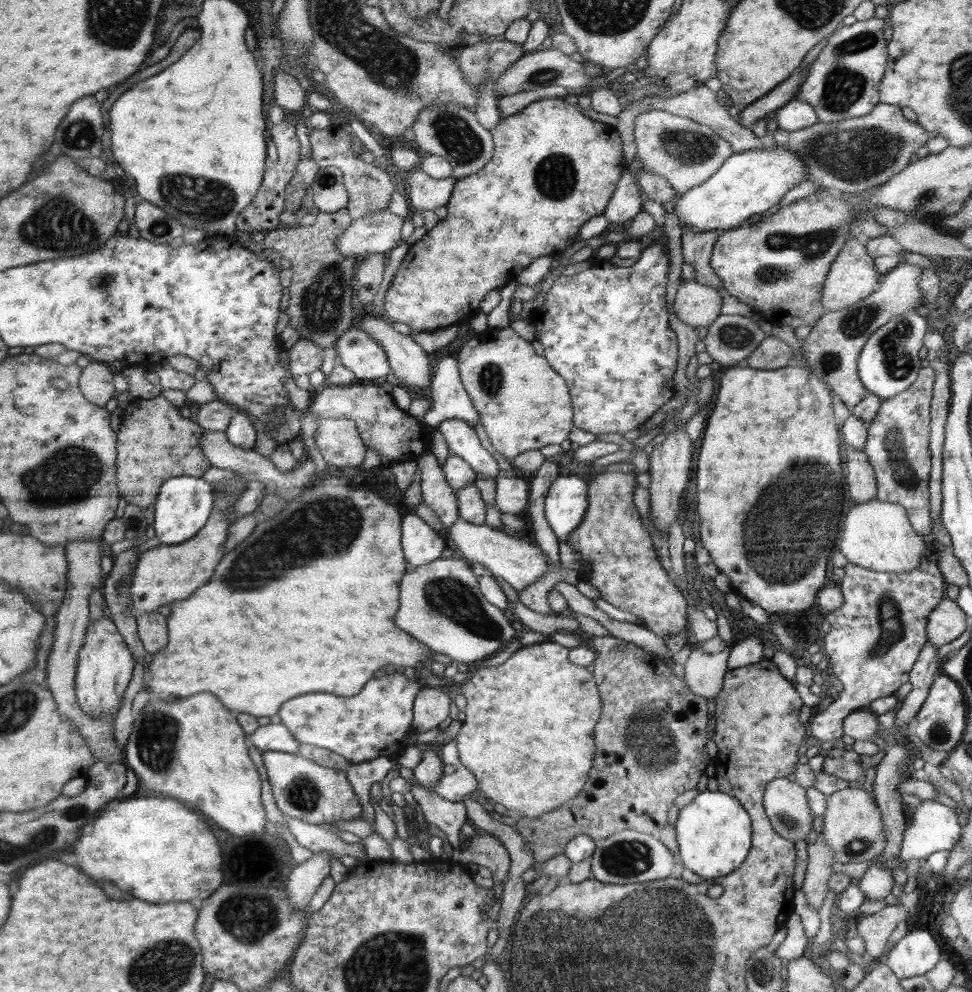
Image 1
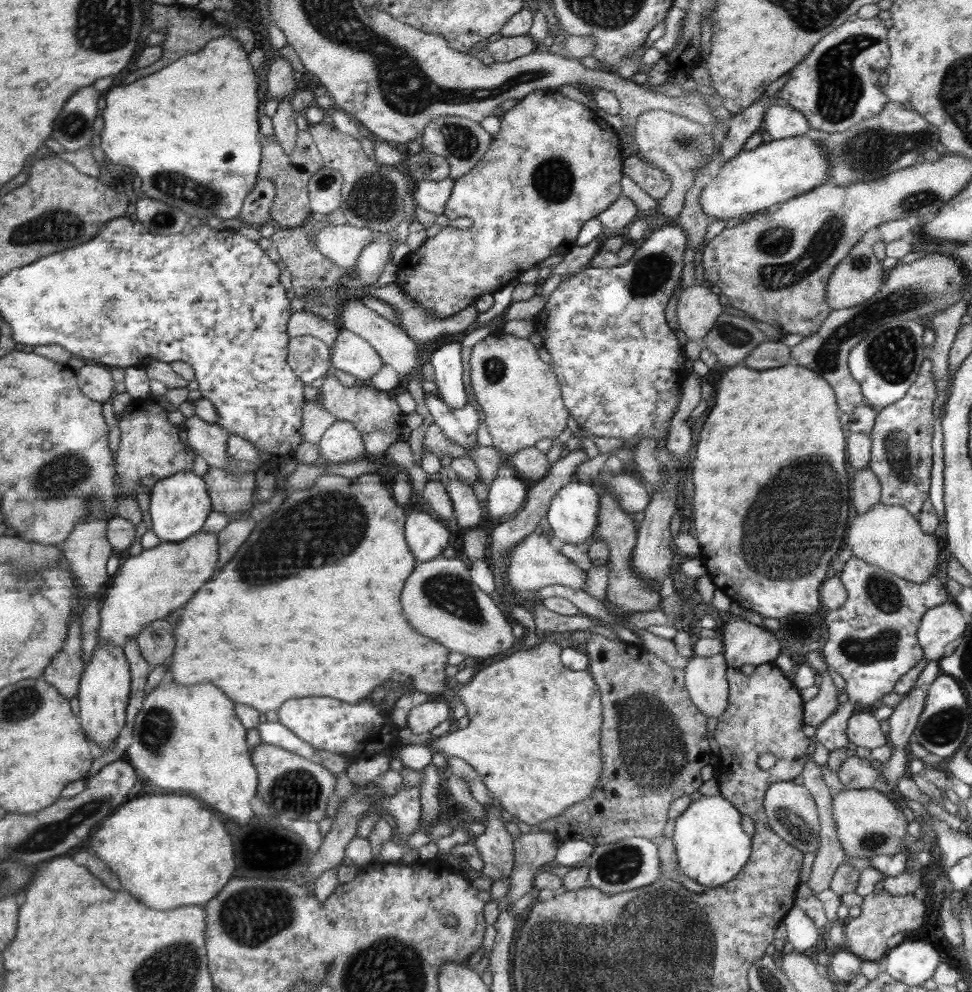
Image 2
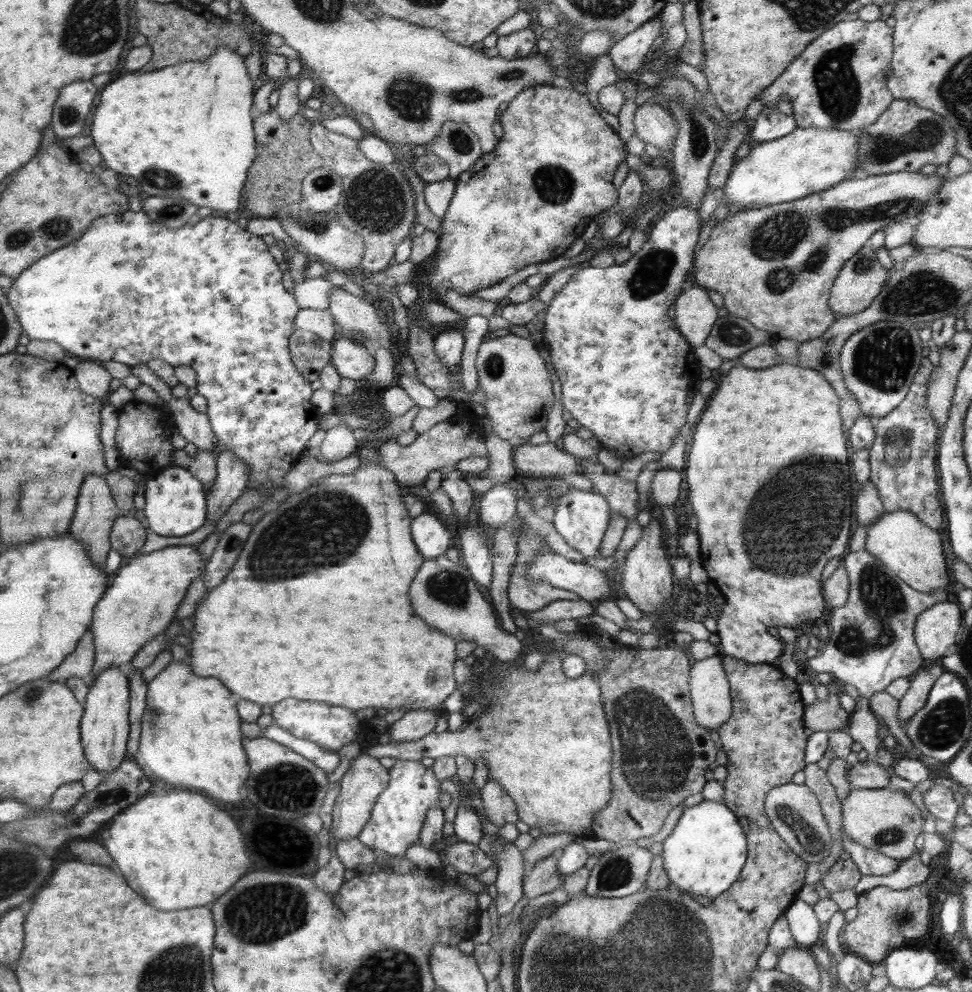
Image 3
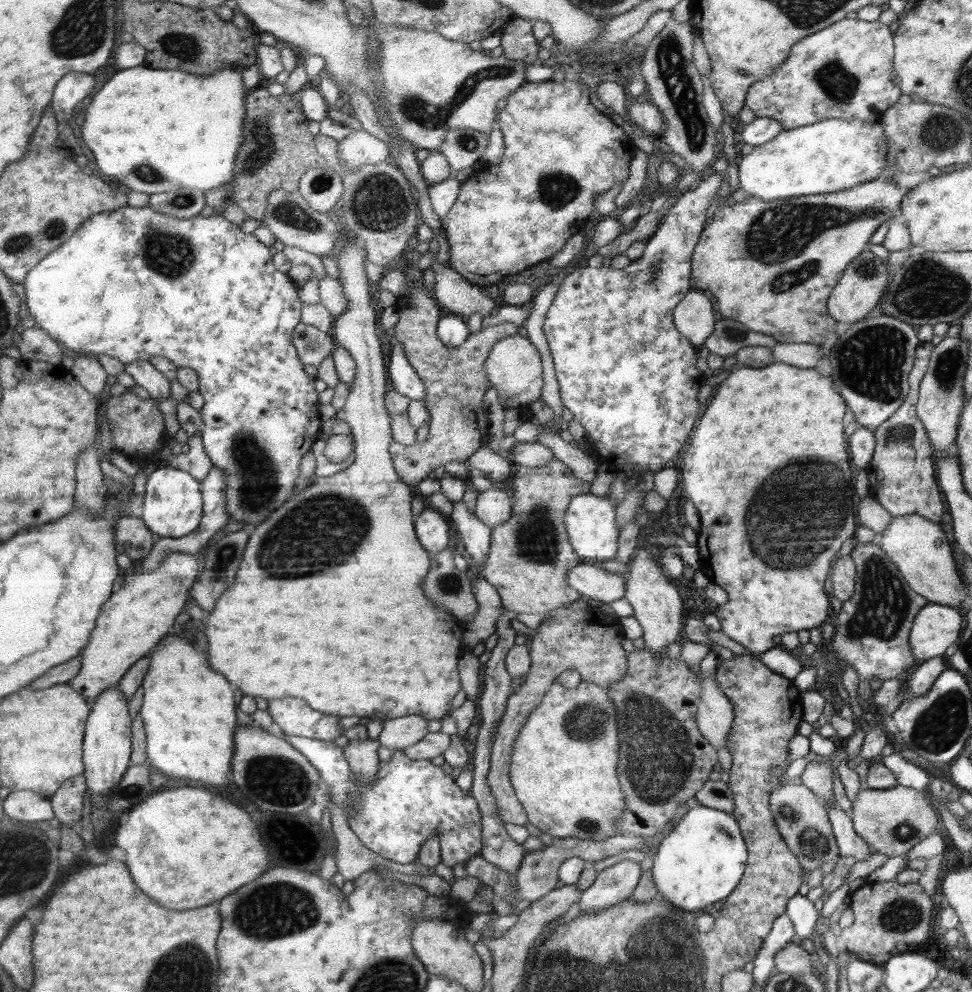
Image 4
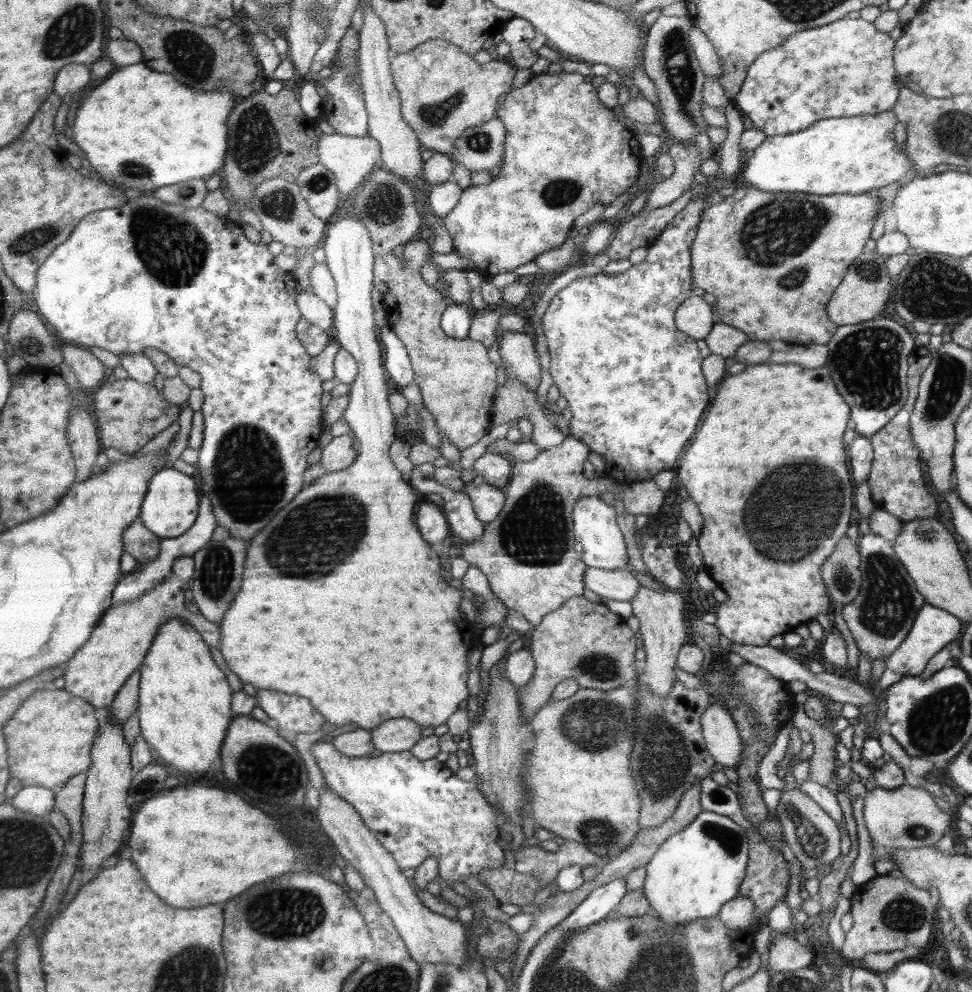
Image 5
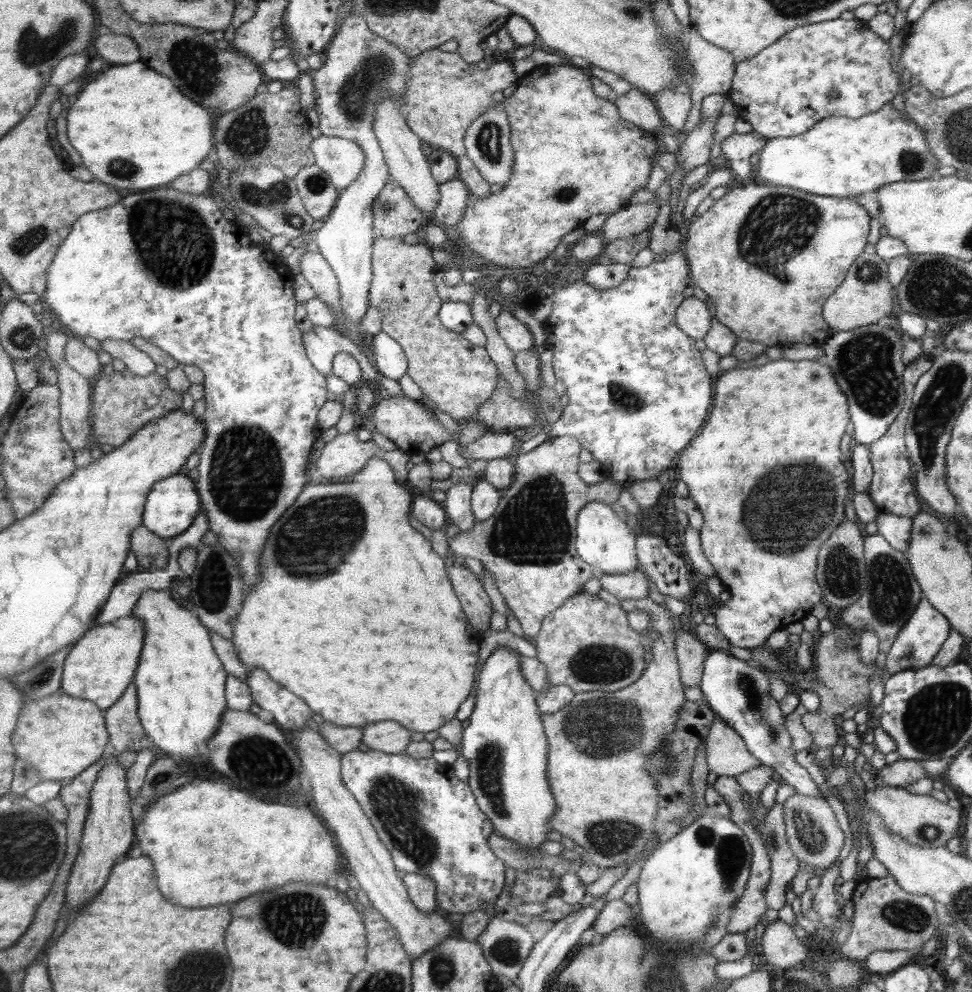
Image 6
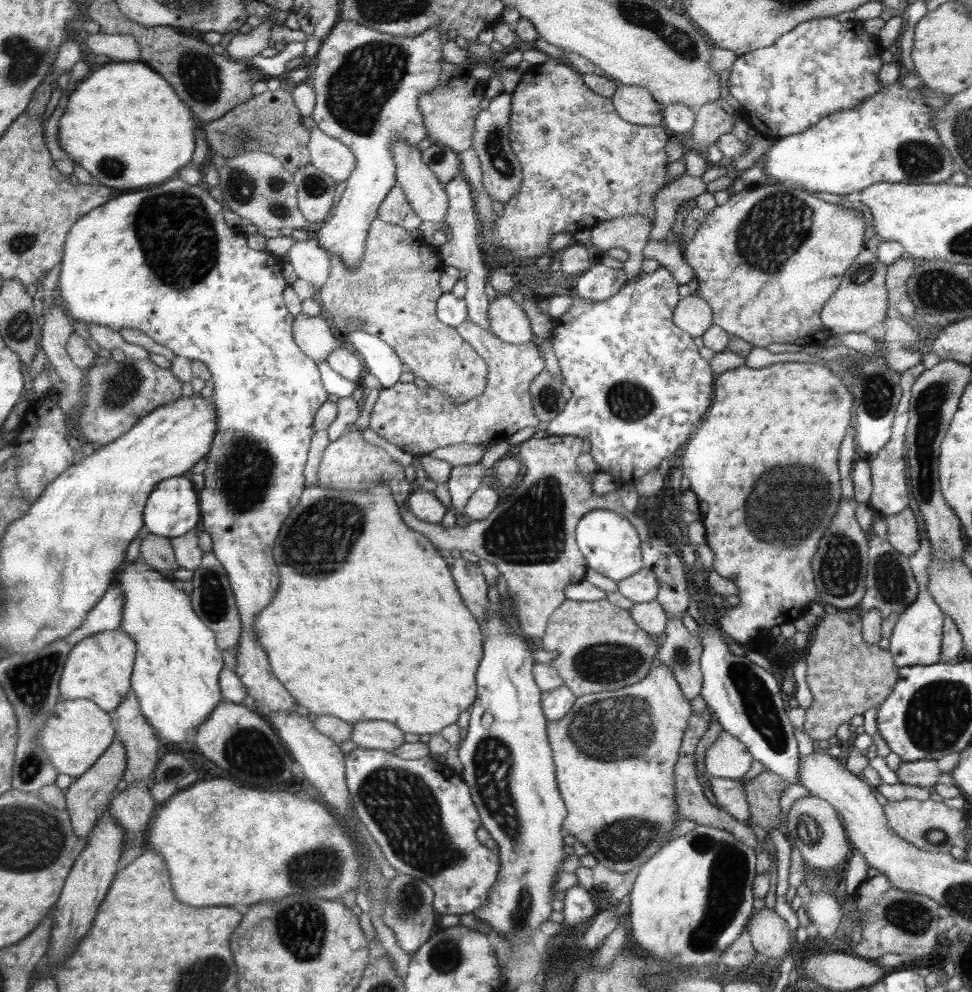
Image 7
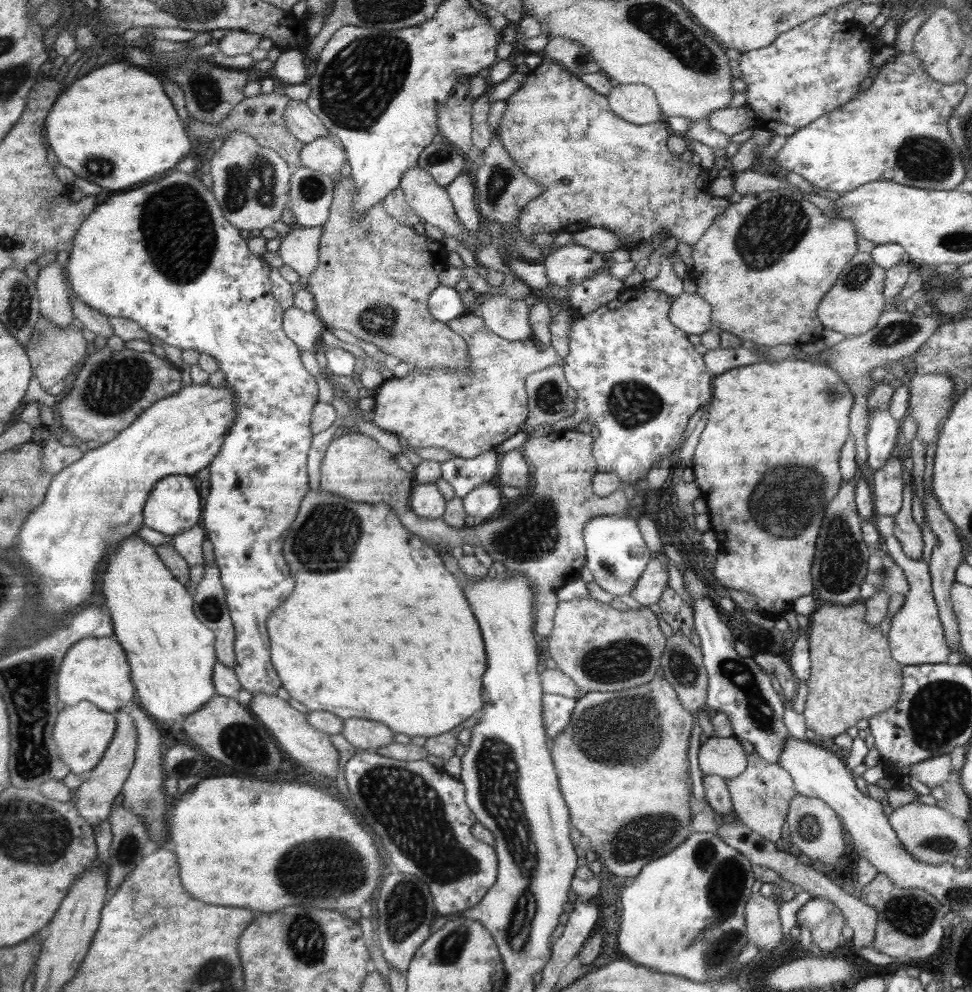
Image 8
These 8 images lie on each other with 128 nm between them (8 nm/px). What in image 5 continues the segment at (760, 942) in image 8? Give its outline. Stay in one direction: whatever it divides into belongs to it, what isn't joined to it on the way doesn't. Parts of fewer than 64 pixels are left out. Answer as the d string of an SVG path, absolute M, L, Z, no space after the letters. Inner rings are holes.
M774 934L769 946L768 969L771 973L803 969L812 960L812 950L796 941L793 934Z

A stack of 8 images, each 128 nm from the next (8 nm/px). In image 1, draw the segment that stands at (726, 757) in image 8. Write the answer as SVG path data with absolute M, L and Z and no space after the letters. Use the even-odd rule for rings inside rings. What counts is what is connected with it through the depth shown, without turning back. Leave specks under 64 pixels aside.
M693 643L688 660L684 665L683 680L690 692L710 700L717 698L722 690L726 671L729 669L727 660L731 645L717 653L708 653Z

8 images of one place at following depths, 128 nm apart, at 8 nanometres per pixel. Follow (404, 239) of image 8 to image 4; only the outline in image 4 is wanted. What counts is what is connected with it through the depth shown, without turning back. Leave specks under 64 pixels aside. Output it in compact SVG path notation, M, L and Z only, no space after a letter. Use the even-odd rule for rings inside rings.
M408 281L404 300L397 300L399 319L392 335L403 346L406 358L425 386L425 408L430 414L429 434L424 443L409 447L399 442L390 443L390 456L400 480L416 485L433 470L446 462L464 462L474 451L485 446L490 436L488 414L484 408L484 394L490 387L484 363L492 347L502 338L518 333L514 323L502 323L473 334L468 342L456 348L444 346L437 338L440 317L445 313L432 293L421 282Z

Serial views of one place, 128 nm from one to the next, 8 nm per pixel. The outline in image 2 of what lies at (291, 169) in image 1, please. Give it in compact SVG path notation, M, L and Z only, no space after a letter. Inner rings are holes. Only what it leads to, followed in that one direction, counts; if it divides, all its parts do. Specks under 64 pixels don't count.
M292 98L280 100L271 119L275 139L288 154L293 153L299 131L296 128L296 115L294 115L294 109L292 109ZM271 180L257 182L244 199L239 219L248 226L256 227L272 222L270 208L275 196L276 189Z

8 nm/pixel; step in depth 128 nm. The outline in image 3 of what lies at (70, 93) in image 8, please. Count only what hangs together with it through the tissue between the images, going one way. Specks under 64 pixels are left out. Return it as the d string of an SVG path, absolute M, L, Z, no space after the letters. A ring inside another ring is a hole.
M220 47L208 60L198 62L190 60L170 66L170 68L162 68L158 72L130 72L124 74L120 78L116 78L114 82L106 84L104 90L100 92L100 104L94 110L94 120L92 120L92 128L90 128L90 136L94 138L94 146L100 150L104 164L124 176L132 176L140 182L140 188L143 193L147 193L150 197L166 197L176 196L189 200L198 208L208 206L216 211L216 214L225 216L227 212L243 213L243 188L248 176L247 170L252 166L254 158L256 158L255 134L253 131L253 119L255 117L255 109L252 106L252 98L257 85L255 85L248 76L247 68L244 64L245 57L232 52L231 49Z

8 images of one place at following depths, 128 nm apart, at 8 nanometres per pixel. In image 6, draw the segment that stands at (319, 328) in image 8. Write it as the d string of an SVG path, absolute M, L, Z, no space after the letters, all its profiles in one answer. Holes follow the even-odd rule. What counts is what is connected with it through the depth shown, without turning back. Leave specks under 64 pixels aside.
M314 325L308 334L302 336L302 341L304 341L304 348L310 362L324 376L332 373L333 358L338 353L348 353L359 362L365 380L377 380L381 377L381 372L375 367L373 359L354 346L341 333L338 326L322 328L322 326Z

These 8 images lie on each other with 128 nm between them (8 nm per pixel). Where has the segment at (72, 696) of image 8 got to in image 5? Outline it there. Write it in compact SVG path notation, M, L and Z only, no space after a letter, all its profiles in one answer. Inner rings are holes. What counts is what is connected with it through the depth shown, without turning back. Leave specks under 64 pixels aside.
M192 556L177 557L174 561L172 572L163 582L147 590L136 600L131 600L126 604L110 606L105 610L101 619L95 624L89 640L76 650L67 663L61 664L61 667L64 669L63 678L65 680L63 689L71 692L74 696L87 700L95 709L107 708L114 700L116 693L128 680L128 677L141 667L160 625L172 617L184 618L184 616L188 616L188 605L185 603L184 591L182 591L181 586L186 584L193 577L194 573L195 562Z

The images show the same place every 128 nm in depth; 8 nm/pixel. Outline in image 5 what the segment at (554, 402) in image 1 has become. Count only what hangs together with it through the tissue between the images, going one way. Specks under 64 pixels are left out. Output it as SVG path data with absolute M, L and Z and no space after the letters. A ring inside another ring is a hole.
M504 330L499 345L506 375L518 377L532 392L540 384L541 373L535 343L530 333Z

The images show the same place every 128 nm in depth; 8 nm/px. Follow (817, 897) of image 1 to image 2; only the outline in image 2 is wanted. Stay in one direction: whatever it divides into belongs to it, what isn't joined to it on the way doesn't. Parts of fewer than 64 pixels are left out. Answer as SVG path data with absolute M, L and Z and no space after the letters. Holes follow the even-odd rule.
M808 757L800 776L802 776L802 786L810 792L810 795L815 800L816 812L818 812L818 824L820 824L819 847L815 852L810 878L808 879L808 883L806 883L808 887L817 894L830 889L833 874L842 863L846 862L845 857L847 854L843 851L836 833L836 822L834 822L834 816L832 816L833 791L831 791L831 789L826 786L826 782L824 782L821 766L815 764L813 760Z

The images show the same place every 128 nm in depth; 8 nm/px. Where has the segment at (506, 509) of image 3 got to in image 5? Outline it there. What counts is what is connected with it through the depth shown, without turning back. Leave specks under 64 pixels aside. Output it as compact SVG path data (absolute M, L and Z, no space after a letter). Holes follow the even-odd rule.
M486 482L465 486L466 494L473 502L476 516L483 522L492 522L502 510L506 495L504 489L488 484Z

